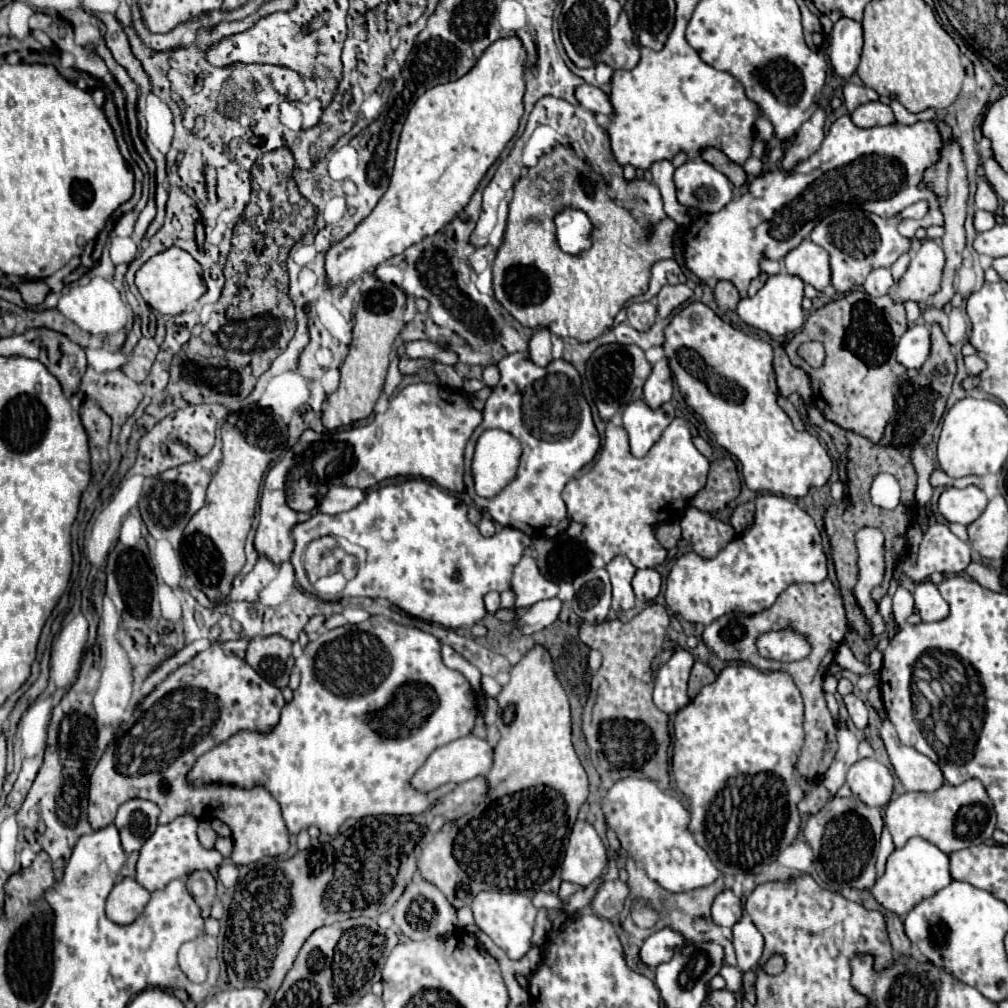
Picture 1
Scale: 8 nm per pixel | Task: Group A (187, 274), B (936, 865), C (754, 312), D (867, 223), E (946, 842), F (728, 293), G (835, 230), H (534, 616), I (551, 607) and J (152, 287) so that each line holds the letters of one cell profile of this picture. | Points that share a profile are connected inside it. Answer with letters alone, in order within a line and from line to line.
A J
B
C
D G
E
F
H I

